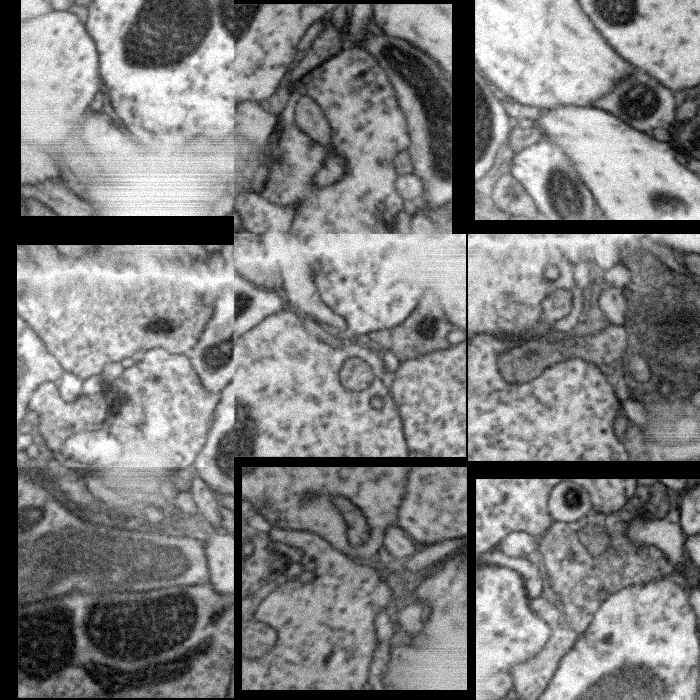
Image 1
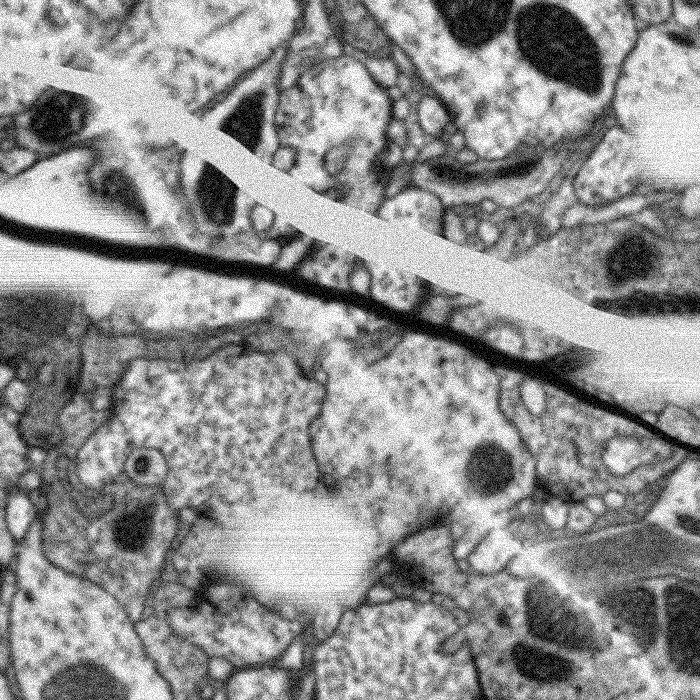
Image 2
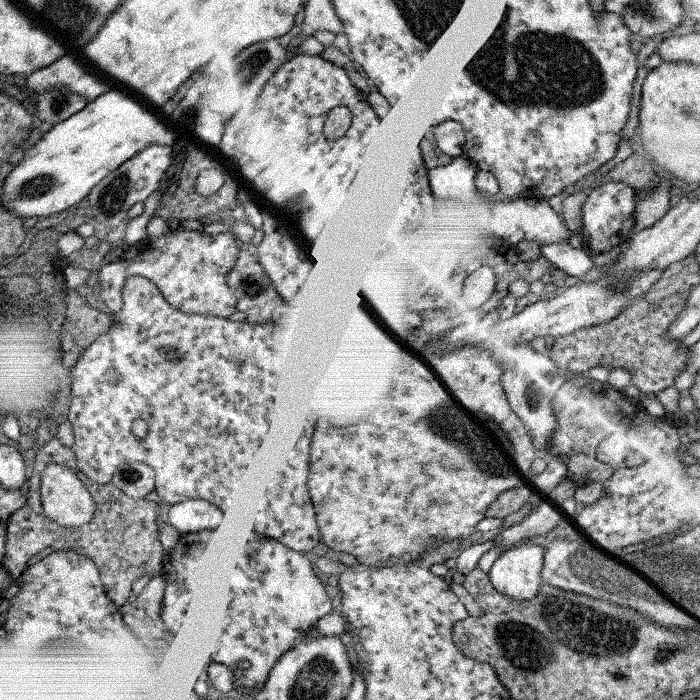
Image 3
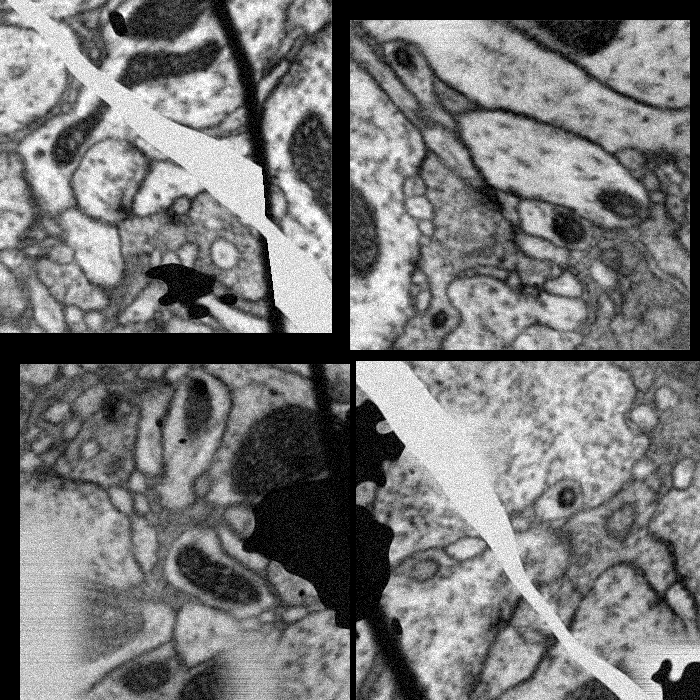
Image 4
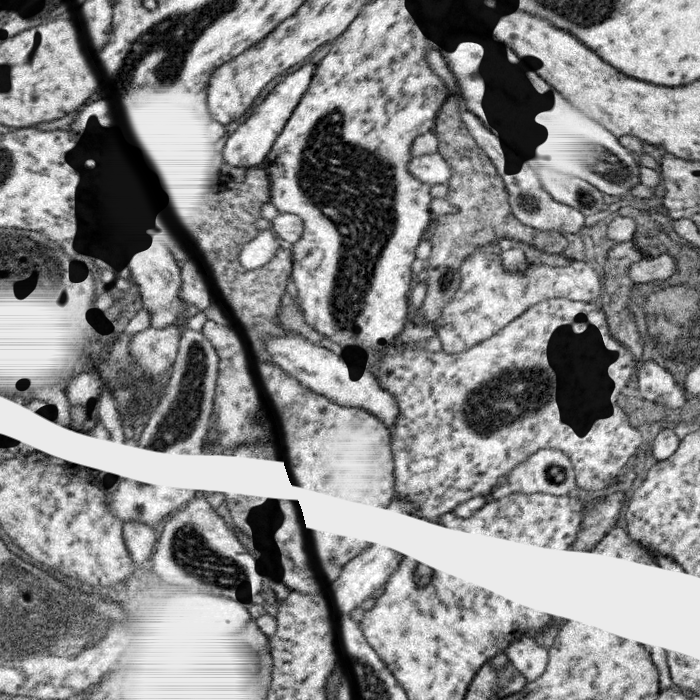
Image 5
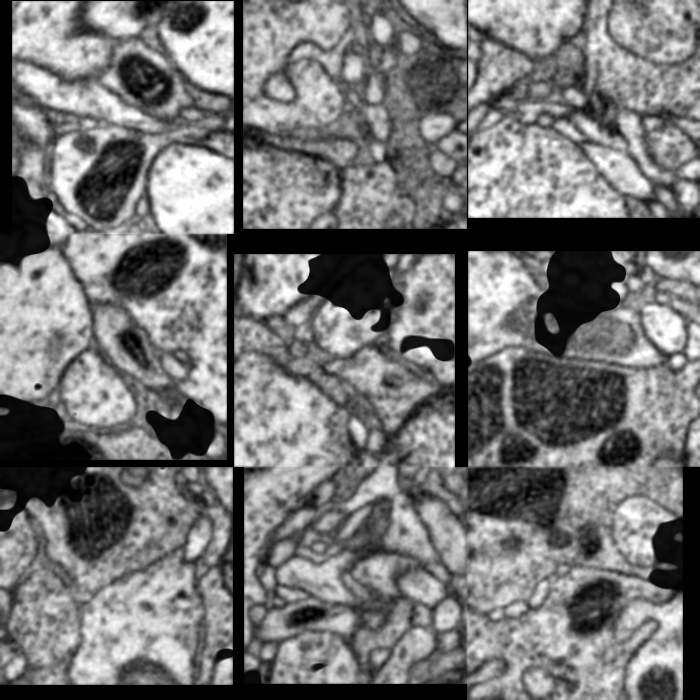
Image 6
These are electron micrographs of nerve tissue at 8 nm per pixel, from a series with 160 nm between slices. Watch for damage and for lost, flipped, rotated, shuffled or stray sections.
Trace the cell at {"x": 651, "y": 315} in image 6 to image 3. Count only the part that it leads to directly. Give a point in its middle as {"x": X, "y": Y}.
{"x": 515, "y": 575}

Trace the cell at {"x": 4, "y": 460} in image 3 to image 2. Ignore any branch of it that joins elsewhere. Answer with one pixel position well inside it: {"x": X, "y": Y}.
{"x": 20, "y": 515}

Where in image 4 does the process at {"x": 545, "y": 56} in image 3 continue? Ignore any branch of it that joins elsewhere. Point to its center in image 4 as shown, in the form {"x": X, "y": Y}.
{"x": 185, "y": 50}

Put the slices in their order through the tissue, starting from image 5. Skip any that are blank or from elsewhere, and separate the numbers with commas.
5, 4, 3, 1, 2, 6

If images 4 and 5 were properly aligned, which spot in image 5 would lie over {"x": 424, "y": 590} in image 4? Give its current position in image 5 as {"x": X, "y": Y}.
{"x": 427, "y": 597}

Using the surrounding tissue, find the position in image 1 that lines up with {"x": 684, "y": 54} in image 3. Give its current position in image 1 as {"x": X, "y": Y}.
{"x": 46, "y": 14}

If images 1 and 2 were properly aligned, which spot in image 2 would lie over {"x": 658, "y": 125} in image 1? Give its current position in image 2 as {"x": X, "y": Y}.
{"x": 21, "y": 159}

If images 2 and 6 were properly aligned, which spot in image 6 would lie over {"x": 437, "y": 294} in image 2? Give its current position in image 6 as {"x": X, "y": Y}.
{"x": 243, "y": 271}

